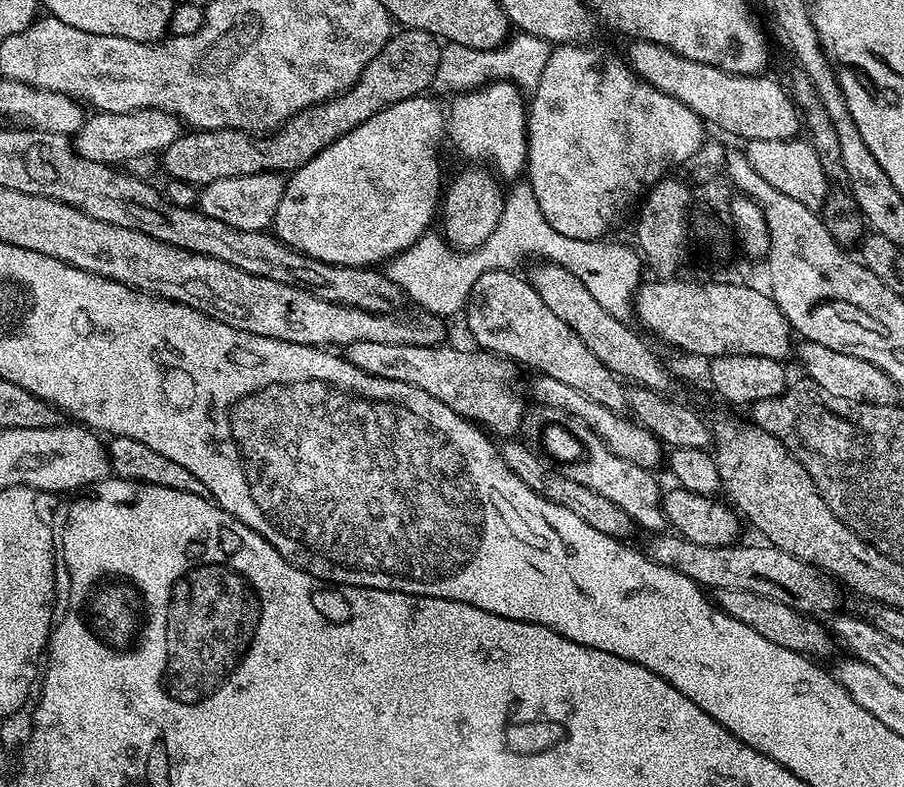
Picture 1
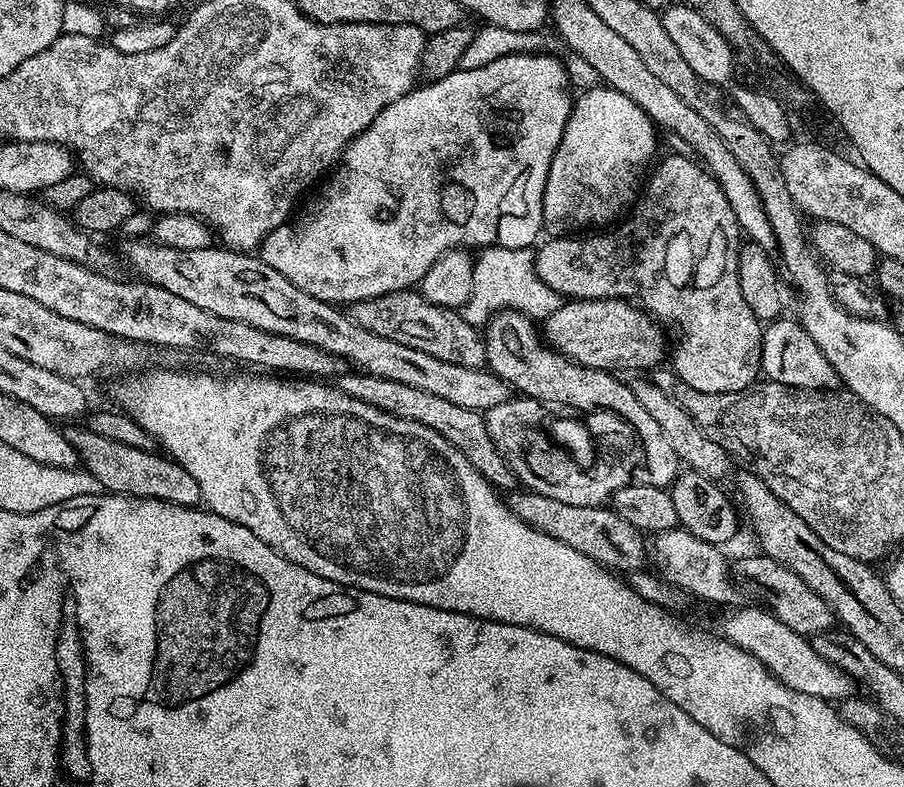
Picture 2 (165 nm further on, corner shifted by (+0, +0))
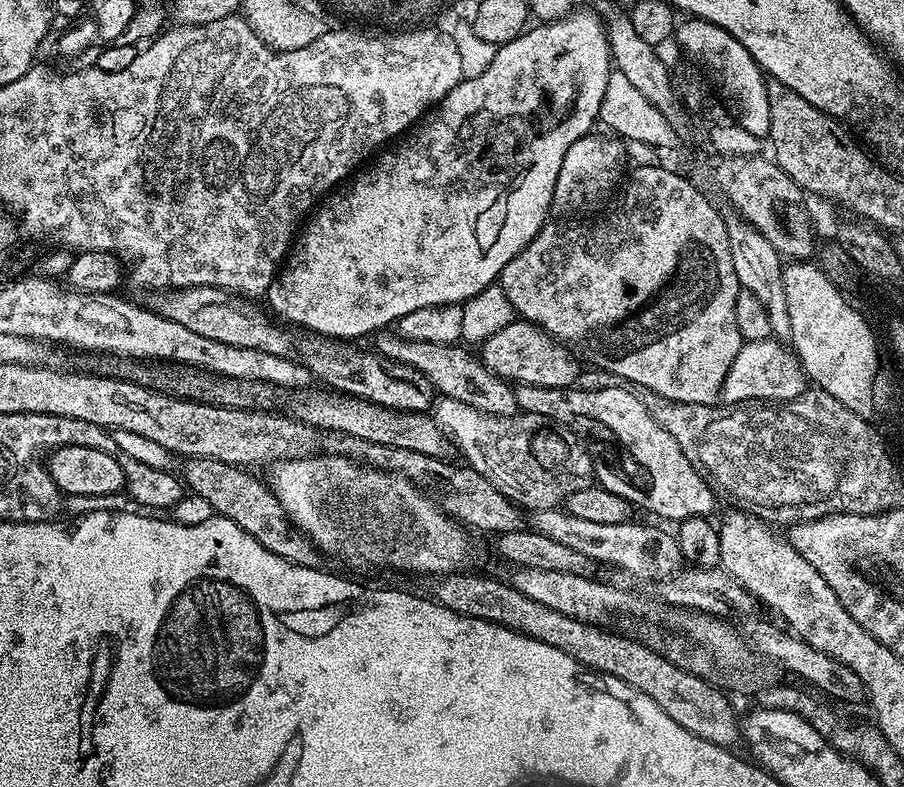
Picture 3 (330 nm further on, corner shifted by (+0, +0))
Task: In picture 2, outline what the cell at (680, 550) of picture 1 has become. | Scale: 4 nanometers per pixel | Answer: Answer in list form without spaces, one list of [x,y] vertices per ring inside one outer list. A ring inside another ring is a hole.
[[[512,490],[507,493],[508,509],[522,522],[531,528],[550,534],[550,538],[558,538],[558,542],[566,542],[566,546],[574,546],[578,554],[586,554],[586,558],[594,558],[609,570],[627,574],[643,569],[646,564],[646,540],[635,528],[626,522],[611,507],[572,506],[554,498],[529,490]]]

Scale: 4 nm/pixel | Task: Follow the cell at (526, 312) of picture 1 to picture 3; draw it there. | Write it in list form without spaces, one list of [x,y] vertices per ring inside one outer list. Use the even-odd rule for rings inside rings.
[[[521,384],[516,388],[516,406],[521,413],[528,413],[532,418],[545,416],[548,420],[561,420],[568,424],[571,420],[583,422],[592,416],[600,416],[608,428],[616,428],[616,436],[652,468],[652,484],[656,484],[656,492],[652,492],[653,517],[661,516],[664,520],[681,522],[695,516],[711,517],[716,508],[716,496],[713,485],[702,475],[701,469],[682,454],[682,446],[670,438],[670,433],[662,430],[654,418],[650,418],[650,410],[638,402],[631,387],[603,388],[602,390],[582,390],[571,388],[543,388]]]

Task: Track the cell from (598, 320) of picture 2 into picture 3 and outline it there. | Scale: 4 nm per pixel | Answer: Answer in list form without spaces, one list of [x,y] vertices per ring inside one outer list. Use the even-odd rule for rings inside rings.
[[[519,318],[512,320],[510,326],[502,326],[498,334],[490,334],[490,338],[479,345],[478,355],[494,375],[516,386],[529,384],[543,388],[571,388],[582,371],[581,361],[574,355],[573,349],[560,343],[537,324]]]

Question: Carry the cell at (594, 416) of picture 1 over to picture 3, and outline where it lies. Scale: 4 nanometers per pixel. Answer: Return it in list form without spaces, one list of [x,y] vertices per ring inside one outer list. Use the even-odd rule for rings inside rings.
[[[312,334],[307,338],[309,340],[305,342],[302,348],[304,354],[302,363],[317,381],[321,380],[324,383],[321,385],[341,394],[359,396],[360,399],[369,400],[372,404],[378,404],[383,408],[395,408],[397,412],[425,412],[433,405],[434,387],[431,381],[414,366],[403,364],[397,360],[388,360],[376,350],[363,352],[362,349],[356,348],[360,346],[355,343],[334,340],[331,336]]]

